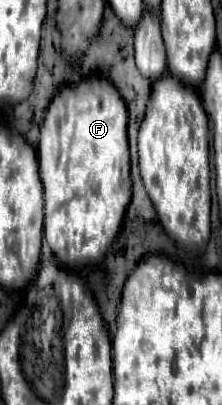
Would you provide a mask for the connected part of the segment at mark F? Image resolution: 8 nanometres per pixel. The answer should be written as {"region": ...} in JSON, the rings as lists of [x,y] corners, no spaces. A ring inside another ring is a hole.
{"region":[[[92,75],[78,85],[66,83],[56,91],[40,127],[38,161],[44,185],[44,231],[48,247],[62,267],[70,267],[72,263],[98,265],[106,255],[108,245],[114,241],[130,203],[128,107],[112,81]]]}

